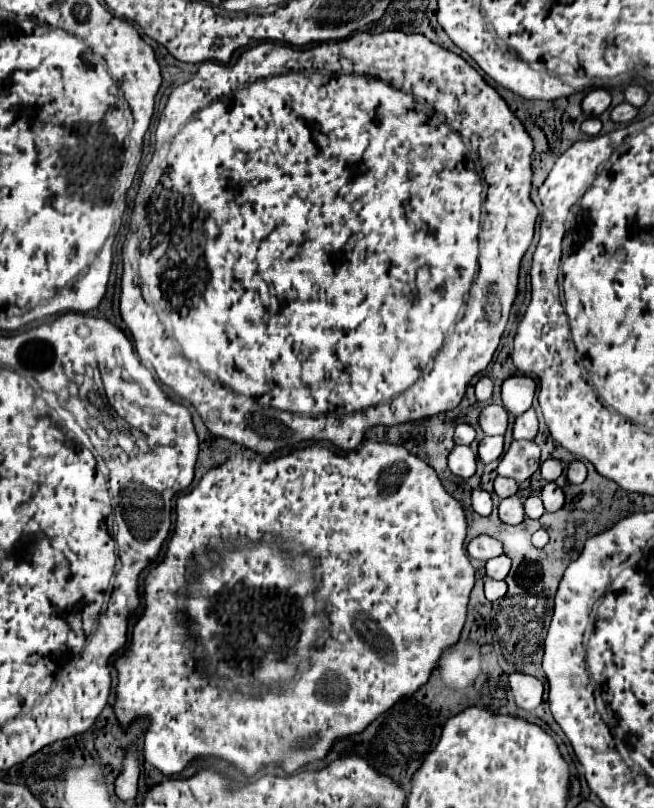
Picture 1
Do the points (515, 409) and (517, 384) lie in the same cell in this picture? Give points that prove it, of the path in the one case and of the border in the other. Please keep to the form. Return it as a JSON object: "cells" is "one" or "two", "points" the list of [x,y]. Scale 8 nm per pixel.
{"cells":"one","points":[[517,397]]}

